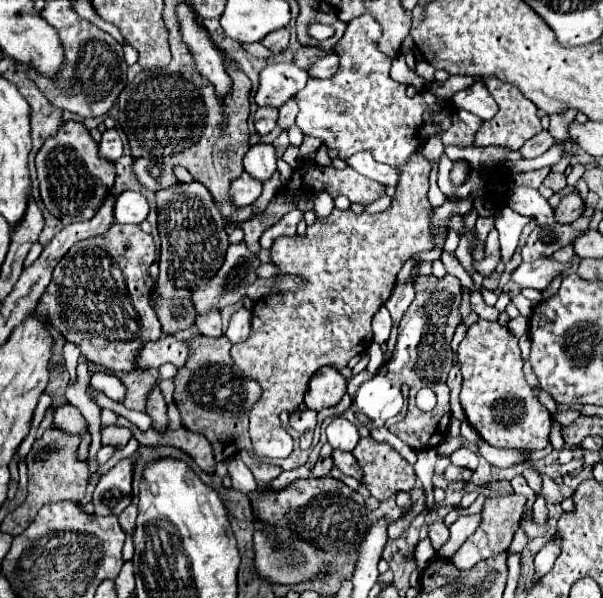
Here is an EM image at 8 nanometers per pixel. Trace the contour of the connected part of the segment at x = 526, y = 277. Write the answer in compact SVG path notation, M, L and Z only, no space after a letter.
M540 258L532 264L526 264L522 262L512 274L510 274L510 280L516 282L518 286L522 288L536 288L536 290L544 290L550 280L556 276L556 274L564 274L566 270L572 270L576 266L574 260L570 260L568 264L560 264L552 258Z

